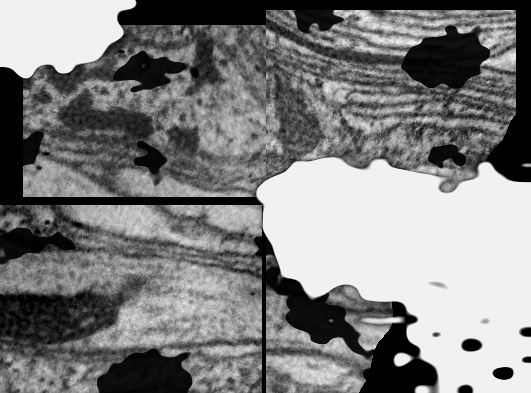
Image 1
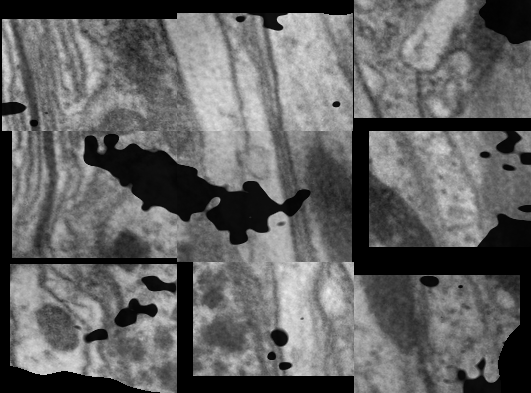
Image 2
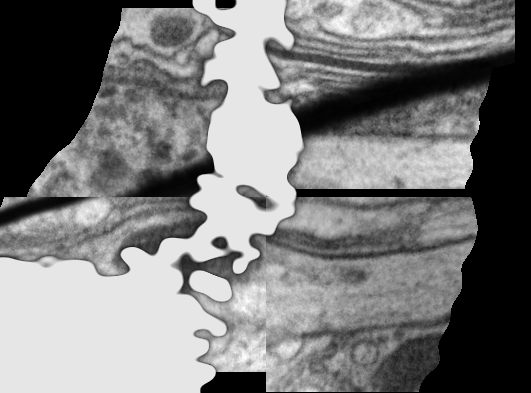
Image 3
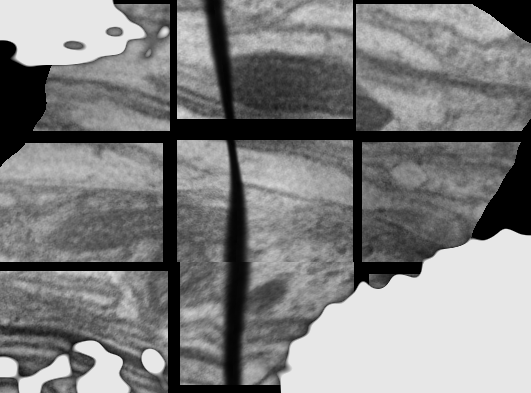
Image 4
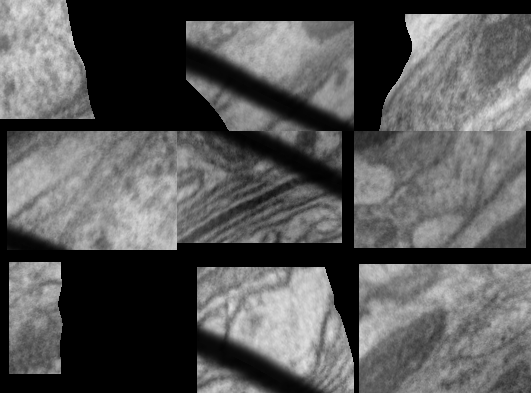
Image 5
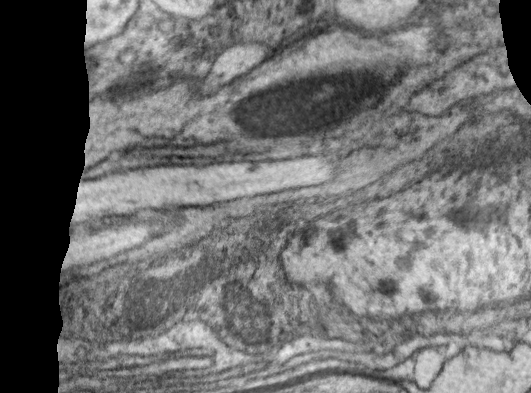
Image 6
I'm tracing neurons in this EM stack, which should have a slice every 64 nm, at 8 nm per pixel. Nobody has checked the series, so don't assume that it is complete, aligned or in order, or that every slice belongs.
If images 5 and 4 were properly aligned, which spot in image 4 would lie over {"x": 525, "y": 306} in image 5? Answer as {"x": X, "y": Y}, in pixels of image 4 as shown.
{"x": 457, "y": 175}

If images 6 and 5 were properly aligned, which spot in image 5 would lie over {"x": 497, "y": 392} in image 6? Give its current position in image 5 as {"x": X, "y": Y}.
{"x": 294, "y": 339}

